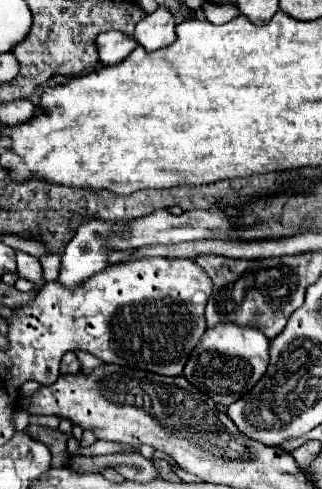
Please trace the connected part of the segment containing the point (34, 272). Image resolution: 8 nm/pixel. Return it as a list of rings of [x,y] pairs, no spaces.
[[[16,252],[16,260],[18,260],[18,276],[34,282],[36,288],[42,288],[44,278],[42,278],[42,266],[40,266],[38,258],[34,258],[26,252]]]

